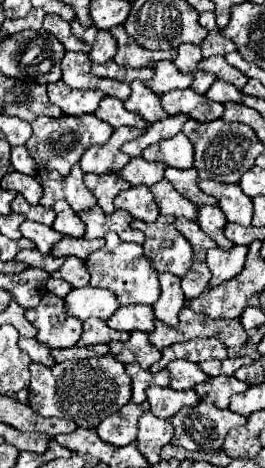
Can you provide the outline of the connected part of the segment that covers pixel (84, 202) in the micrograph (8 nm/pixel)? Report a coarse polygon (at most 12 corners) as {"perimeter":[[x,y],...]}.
{"perimeter":[[75,165],[67,177],[37,171],[39,201],[51,207],[61,199],[75,213],[97,205]]}

